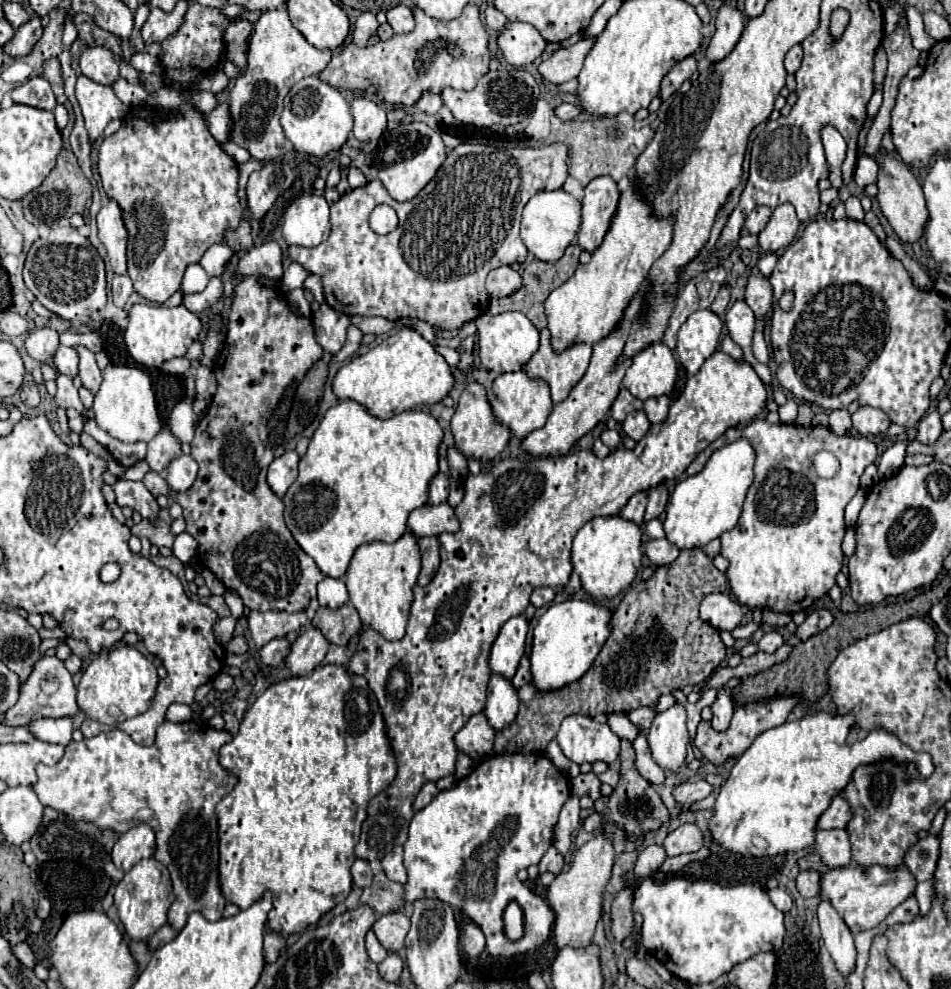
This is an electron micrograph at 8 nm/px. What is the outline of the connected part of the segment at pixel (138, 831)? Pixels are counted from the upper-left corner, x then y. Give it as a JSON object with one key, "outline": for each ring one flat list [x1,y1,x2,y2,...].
{"outline":[[140,823,134,829,126,831,112,849,112,861,118,869,128,871,132,865,136,865,144,857,152,857,156,849,156,837,154,831]]}

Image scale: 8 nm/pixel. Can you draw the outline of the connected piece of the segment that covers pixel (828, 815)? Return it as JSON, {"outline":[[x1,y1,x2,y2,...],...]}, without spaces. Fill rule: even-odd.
{"outline":[[836,795,830,803,830,807,826,809,826,813,822,813,820,821,818,821,818,827,820,829,846,829,848,823,850,823,850,817,852,817,852,807,848,805,846,797,844,795]]}

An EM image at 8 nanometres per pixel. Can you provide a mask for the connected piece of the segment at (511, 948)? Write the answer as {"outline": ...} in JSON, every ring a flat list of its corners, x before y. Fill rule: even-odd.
{"outline":[[514,753,502,757,492,755,490,759,482,761,458,785,440,791,430,805,414,813,408,827,408,841,404,843,404,867,408,869,404,899,412,903,418,897,432,895,440,901,446,901,454,909,466,911,484,931,486,949,496,957,512,957,542,945,552,931,554,911,544,899,536,897,522,881,518,881,516,873,530,865,538,865,546,849,552,845,554,825,568,797,568,777,542,753],[510,901,516,901,524,913,524,935,518,941,510,941,504,933,502,913]]}

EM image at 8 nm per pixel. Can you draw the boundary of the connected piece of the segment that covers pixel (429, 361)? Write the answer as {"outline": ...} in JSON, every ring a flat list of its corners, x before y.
{"outline":[[402,327,364,355,348,361,334,377,332,391,338,399,360,403,376,419,390,419,406,409,422,409,442,401,454,385,452,371,442,355,414,329]]}

